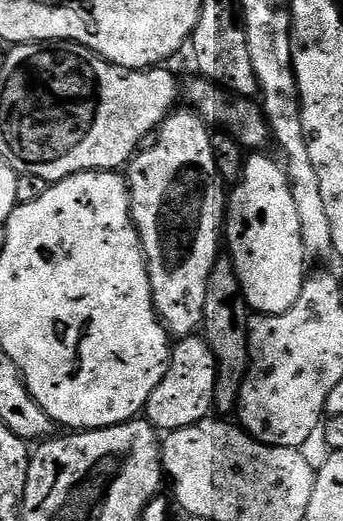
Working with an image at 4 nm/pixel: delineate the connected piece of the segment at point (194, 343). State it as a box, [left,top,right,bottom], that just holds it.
[145,334,219,434]

